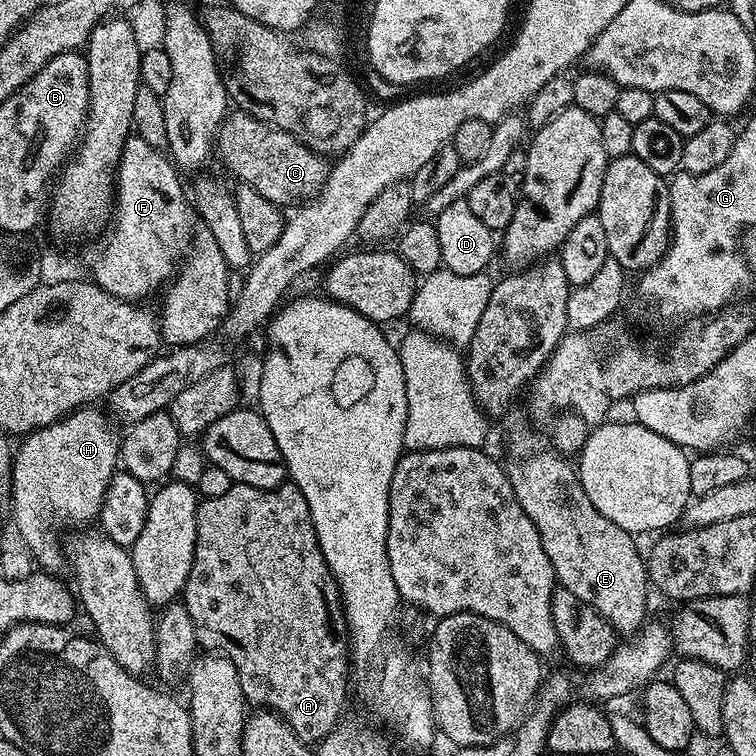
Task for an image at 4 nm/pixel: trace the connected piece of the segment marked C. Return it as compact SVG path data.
M241 110L225 116L216 136L214 152L237 176L239 183L254 186L262 198L281 206L296 206L311 200L324 189L330 171L329 161L323 155L308 149L290 133Z

